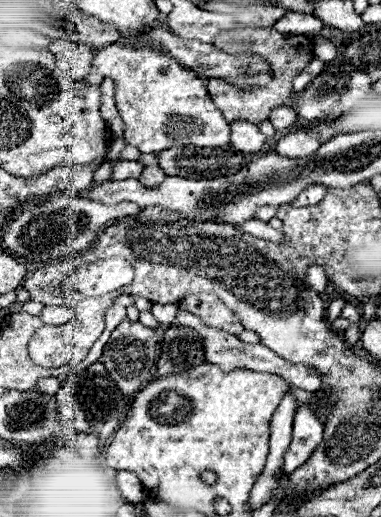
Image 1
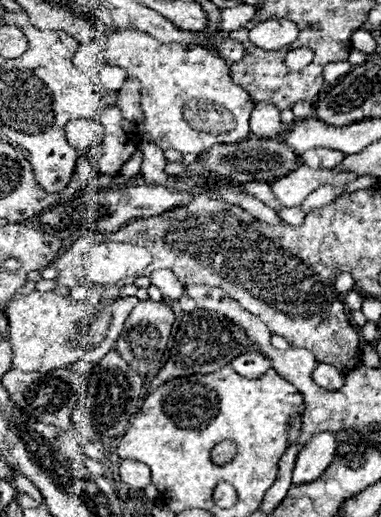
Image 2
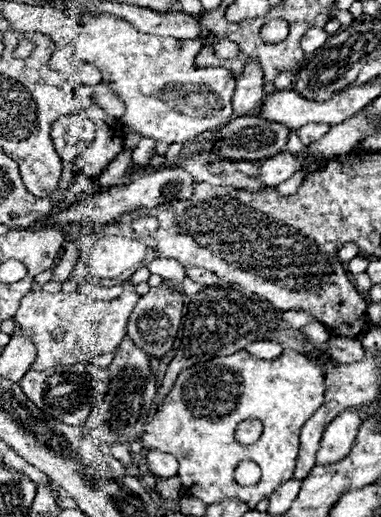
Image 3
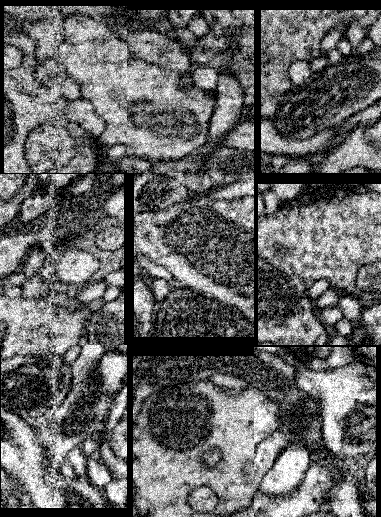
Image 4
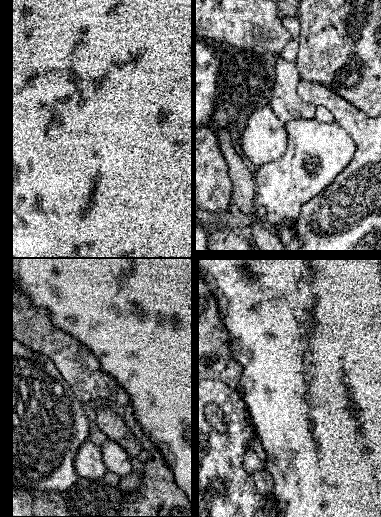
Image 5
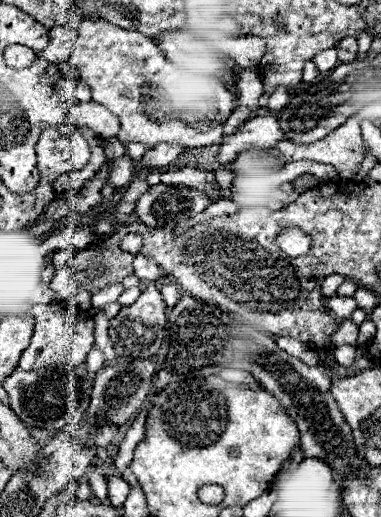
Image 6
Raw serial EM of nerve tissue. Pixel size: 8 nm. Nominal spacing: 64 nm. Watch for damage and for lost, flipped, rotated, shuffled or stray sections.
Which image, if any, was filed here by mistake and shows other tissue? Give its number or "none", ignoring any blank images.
5

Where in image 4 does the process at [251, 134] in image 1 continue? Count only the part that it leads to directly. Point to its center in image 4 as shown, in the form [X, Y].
[229, 102]

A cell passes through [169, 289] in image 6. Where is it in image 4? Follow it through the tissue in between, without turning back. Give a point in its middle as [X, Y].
[161, 288]

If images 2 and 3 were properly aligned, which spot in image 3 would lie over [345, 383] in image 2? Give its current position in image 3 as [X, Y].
[358, 351]

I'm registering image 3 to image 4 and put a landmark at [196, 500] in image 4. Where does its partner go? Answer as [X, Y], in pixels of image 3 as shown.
[239, 472]

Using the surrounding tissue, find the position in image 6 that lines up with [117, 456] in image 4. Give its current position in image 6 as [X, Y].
[134, 471]

